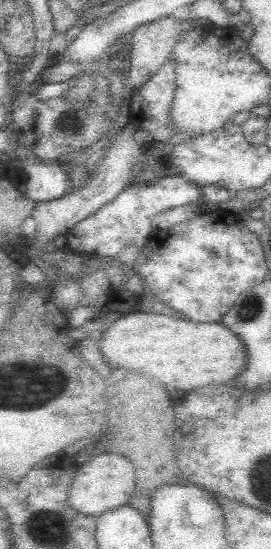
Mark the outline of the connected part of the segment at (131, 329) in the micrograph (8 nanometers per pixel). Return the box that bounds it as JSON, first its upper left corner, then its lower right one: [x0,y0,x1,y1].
[99,310,248,399]

